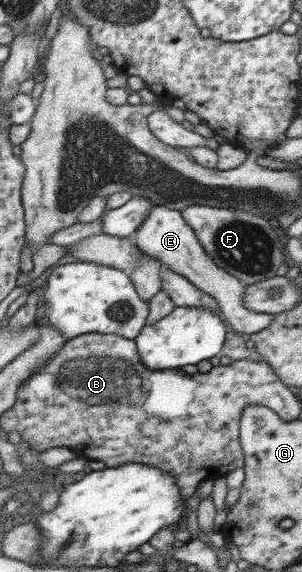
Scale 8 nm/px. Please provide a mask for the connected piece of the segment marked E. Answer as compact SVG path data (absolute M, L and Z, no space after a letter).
M152 206L148 209L146 218L138 230L132 234L133 242L136 248L168 266L173 273L191 281L200 289L200 292L212 296L219 306L221 317L232 332L242 334L258 333L261 329L268 327L275 314L253 312L243 304L244 285L238 282L238 279L219 269L214 262L204 253L202 247L197 243L196 237L181 215L175 208L166 208L163 206Z

